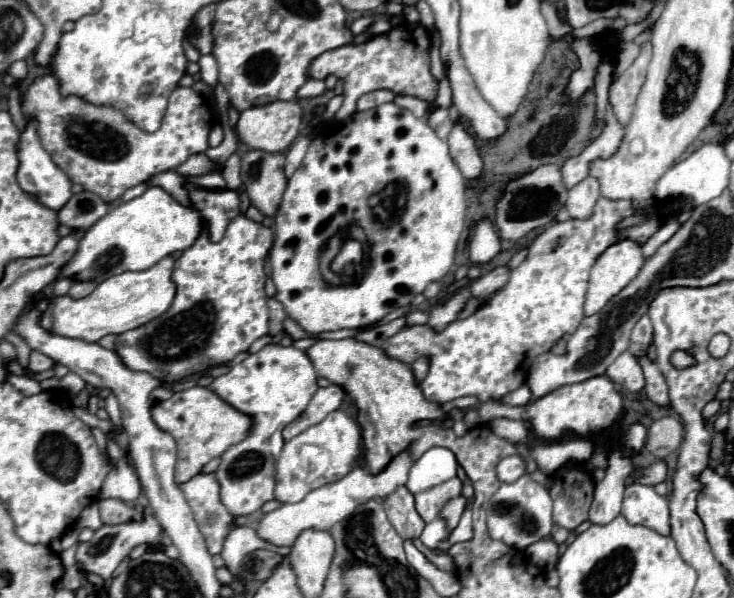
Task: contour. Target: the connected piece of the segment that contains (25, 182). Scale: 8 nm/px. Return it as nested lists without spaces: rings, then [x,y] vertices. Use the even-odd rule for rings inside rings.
[[[28,119],[22,135],[20,135],[20,141],[18,141],[18,171],[16,171],[16,179],[18,179],[18,185],[22,187],[24,193],[28,193],[30,197],[38,199],[42,205],[46,205],[48,209],[62,209],[64,203],[72,197],[72,191],[70,191],[70,179],[66,177],[66,173],[62,173],[62,169],[58,169],[52,161],[52,157],[46,153],[46,149],[42,149],[42,143],[40,143],[40,137],[38,137],[38,121],[34,119]]]

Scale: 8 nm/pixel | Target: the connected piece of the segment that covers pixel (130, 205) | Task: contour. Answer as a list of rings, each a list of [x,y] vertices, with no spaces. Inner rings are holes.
[[[188,183],[190,205],[182,205],[162,187],[148,187],[146,193],[112,207],[102,219],[86,229],[76,255],[62,269],[60,277],[102,283],[124,271],[150,269],[162,257],[188,249],[204,233],[206,225],[210,241],[220,241],[230,221],[240,213],[240,193],[242,189],[204,189]]]

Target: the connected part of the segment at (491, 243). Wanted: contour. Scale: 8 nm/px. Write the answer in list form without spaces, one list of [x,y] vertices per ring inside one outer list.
[[[480,221],[470,243],[470,259],[474,263],[488,263],[500,251],[500,237],[488,221]]]

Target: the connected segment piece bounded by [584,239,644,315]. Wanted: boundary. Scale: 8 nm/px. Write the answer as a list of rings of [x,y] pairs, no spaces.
[[[618,239],[594,263],[586,293],[584,313],[598,313],[608,299],[620,293],[642,269],[642,245],[634,239]]]

